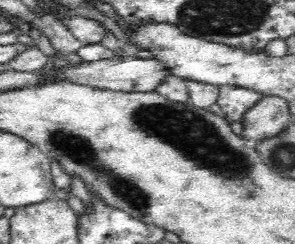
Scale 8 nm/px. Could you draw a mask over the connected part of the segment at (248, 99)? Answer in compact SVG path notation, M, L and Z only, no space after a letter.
M232 84L218 86L217 104L221 106L227 119L240 121L245 112L262 97L260 92Z

